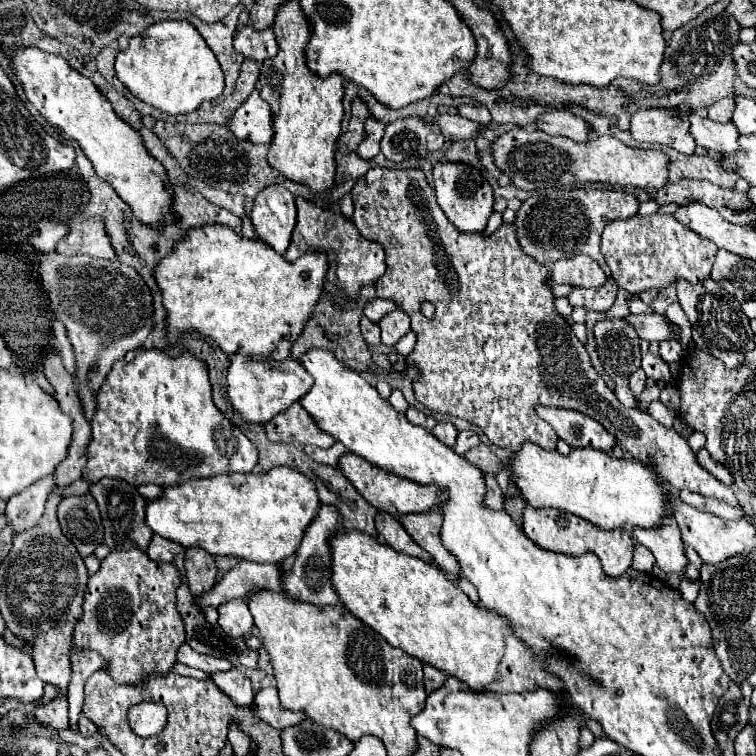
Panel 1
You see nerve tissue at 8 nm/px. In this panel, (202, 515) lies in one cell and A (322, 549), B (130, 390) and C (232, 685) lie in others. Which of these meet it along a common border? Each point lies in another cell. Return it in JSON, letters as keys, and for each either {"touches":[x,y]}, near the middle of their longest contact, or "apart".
{"A":{"touches":[303,534]},"B":{"touches":[207,477]},"C":"apart"}

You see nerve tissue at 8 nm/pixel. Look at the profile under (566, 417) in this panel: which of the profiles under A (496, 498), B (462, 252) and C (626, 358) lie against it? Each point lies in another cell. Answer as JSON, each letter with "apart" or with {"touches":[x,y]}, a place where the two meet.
{"A":"apart","B":{"touches":[575,411]},"C":"apart"}

